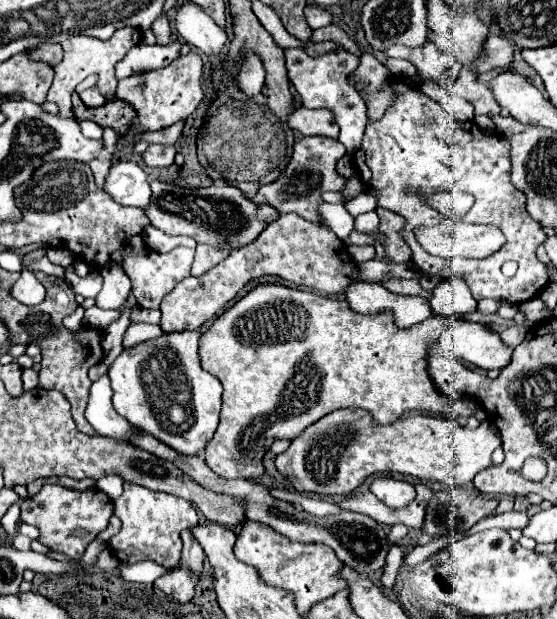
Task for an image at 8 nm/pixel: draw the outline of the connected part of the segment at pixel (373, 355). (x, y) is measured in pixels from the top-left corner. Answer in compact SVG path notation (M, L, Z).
M260 284L256 288L252 288L242 300L238 300L230 310L226 310L222 316L216 318L216 322L210 326L208 332L204 332L200 336L200 360L202 360L202 368L206 372L210 372L212 376L216 376L220 380L220 384L224 386L224 394L222 394L222 412L220 412L220 424L216 428L214 440L208 442L206 446L206 464L212 472L216 472L218 476L224 476L226 480L258 480L264 474L264 464L262 458L266 454L266 450L272 446L272 442L276 438L286 438L286 440L294 440L300 436L300 432L304 432L304 428L308 428L310 424L314 424L316 420L320 420L322 416L340 410L340 408L360 408L370 412L370 416L378 422L378 424L392 424L396 418L400 418L404 412L408 410L428 410L434 414L458 414L462 418L472 418L478 412L478 404L466 396L444 396L440 392L436 392L432 378L428 374L428 358L430 358L430 346L432 342L436 342L440 338L440 334L444 332L444 328L450 324L450 318L446 316L436 316L436 318L428 318L420 324L414 324L410 328L398 328L394 324L394 314L392 312L378 312L378 314L358 314L352 312L348 308L348 304L344 300L336 300L336 298L328 298L328 296L320 296L320 294L312 294L312 292L302 292L302 290L292 290L280 284Z

